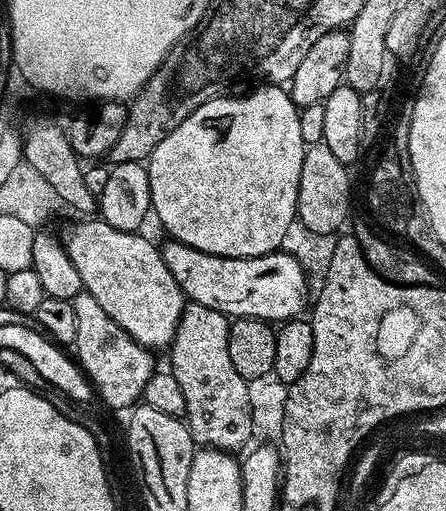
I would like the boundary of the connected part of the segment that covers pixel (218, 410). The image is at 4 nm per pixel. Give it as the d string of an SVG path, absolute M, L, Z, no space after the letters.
M192 303L186 304L181 315L181 324L177 326L177 334L173 336L173 344L168 346L171 371L179 388L183 390L185 411L183 420L189 426L189 433L198 446L226 451L244 450L255 437L252 423L252 409L248 394L249 382L235 371L231 363L231 355L227 355L227 335L229 334L230 318L224 313L215 311L215 307L203 307Z

